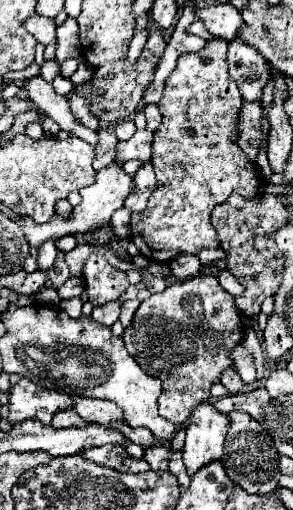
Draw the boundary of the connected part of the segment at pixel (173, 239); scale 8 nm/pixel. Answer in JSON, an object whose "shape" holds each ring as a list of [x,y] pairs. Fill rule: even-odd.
{"shape":[[[210,39],[204,49],[180,55],[158,103],[162,123],[152,143],[158,187],[150,195],[148,207],[140,215],[132,215],[130,235],[142,255],[160,263],[168,263],[180,253],[218,247],[216,231],[210,225],[212,209],[232,193],[252,199],[262,187],[254,165],[234,143],[238,129],[236,111],[240,111],[242,95],[228,73],[226,49],[228,43]],[[158,157],[160,169],[156,169]],[[160,251],[170,255],[160,255]]]}

